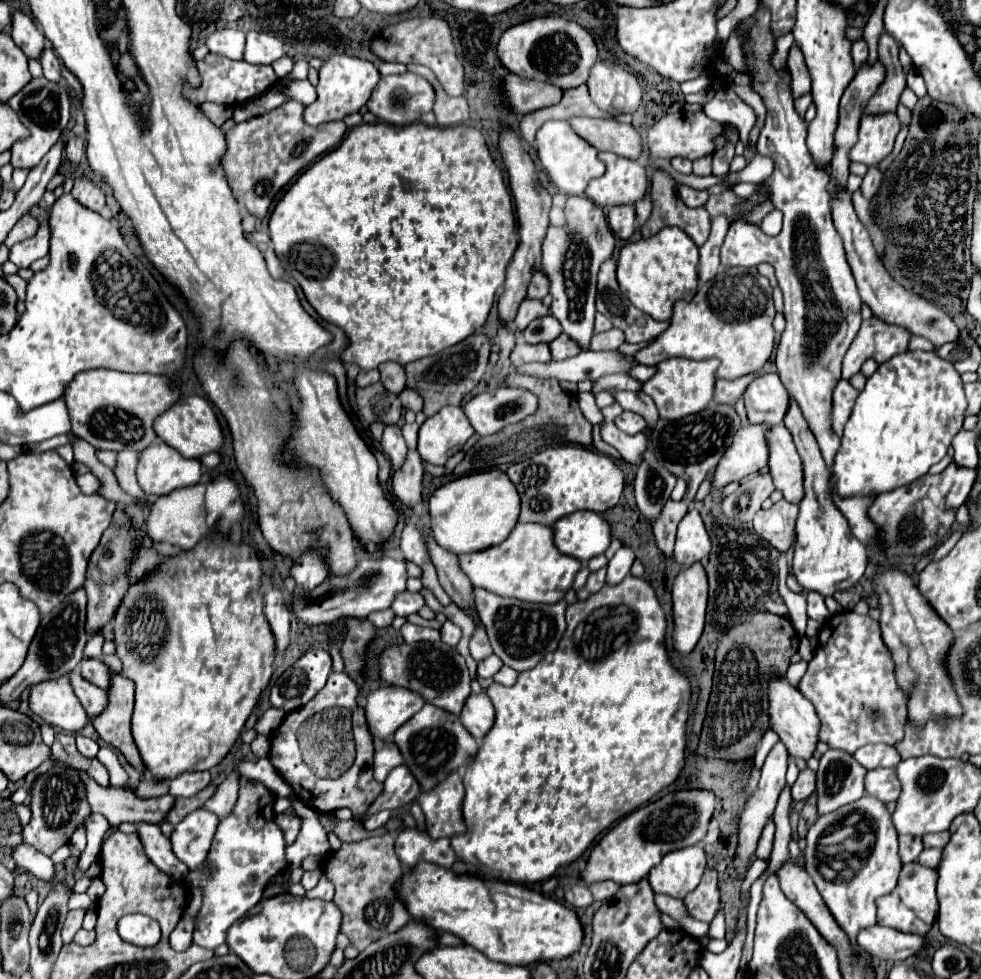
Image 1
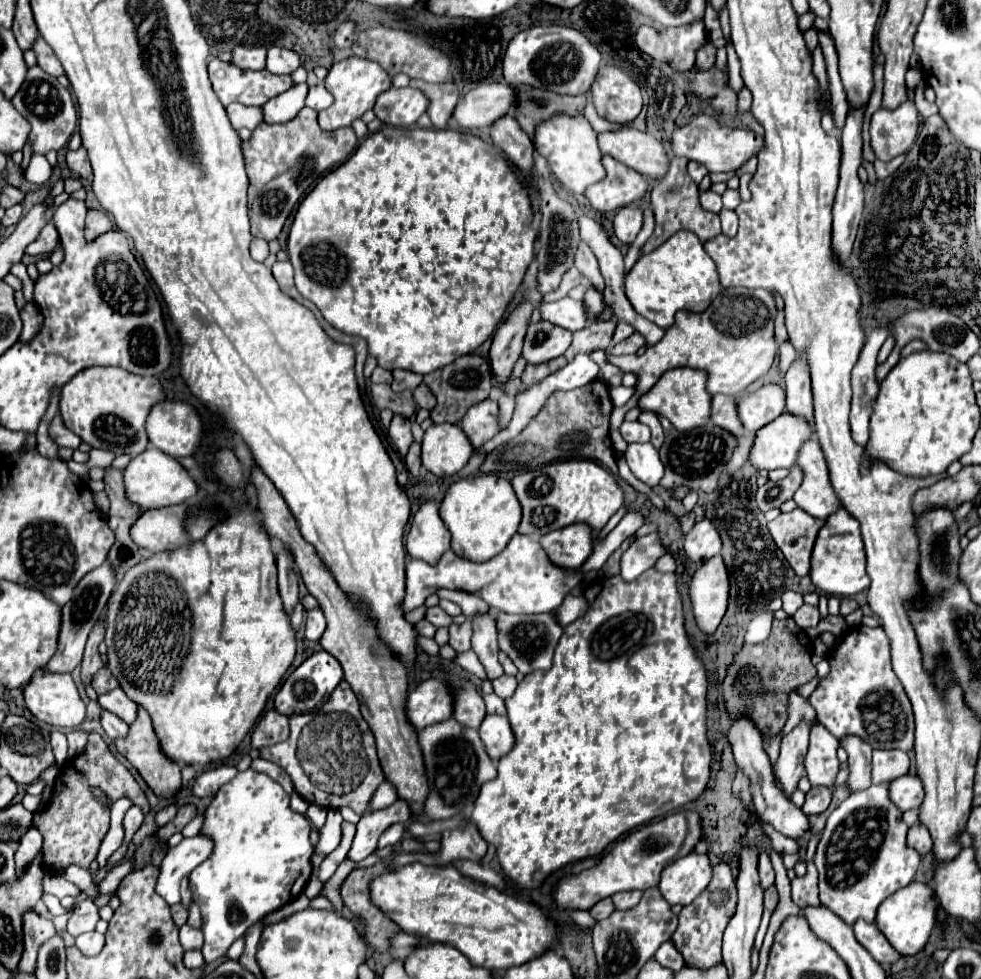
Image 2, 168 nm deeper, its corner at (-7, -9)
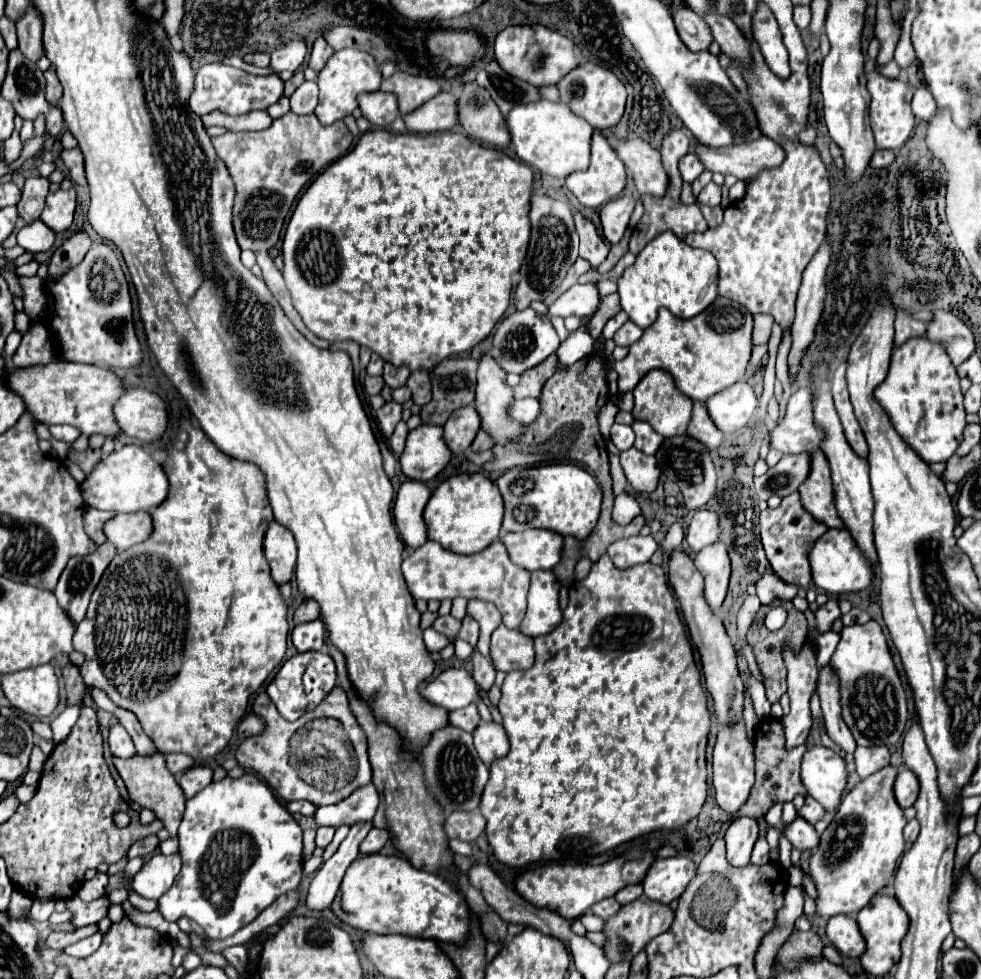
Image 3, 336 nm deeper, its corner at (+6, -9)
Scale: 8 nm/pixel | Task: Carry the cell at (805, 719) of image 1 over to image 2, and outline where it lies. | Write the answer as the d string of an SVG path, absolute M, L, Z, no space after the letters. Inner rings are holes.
M821 723L811 725L809 751L805 755L805 771L813 787L833 785L835 775L839 771L837 747L839 747L837 737L833 737Z

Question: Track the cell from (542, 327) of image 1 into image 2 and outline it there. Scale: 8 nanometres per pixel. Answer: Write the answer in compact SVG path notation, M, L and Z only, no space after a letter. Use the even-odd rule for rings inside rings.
M547 321L531 323L523 343L523 357L529 363L545 363L553 357L563 355L569 349L569 345L571 345L569 331Z

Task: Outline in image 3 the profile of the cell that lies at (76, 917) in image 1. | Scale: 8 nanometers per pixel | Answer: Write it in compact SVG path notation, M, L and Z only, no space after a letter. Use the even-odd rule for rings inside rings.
M104 895L90 903L84 903L78 897L70 897L70 899L66 899L66 907L74 911L72 923L76 927L82 927L82 925L92 925L92 923L98 923L100 919L104 919L108 915L110 899L108 899L108 895Z

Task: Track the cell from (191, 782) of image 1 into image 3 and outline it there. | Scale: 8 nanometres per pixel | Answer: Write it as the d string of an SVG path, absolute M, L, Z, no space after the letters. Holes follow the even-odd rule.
M192 767L192 769L184 771L184 775L180 777L180 787L182 787L184 795L190 799L198 791L202 791L206 785L210 785L210 781L212 781L210 767Z

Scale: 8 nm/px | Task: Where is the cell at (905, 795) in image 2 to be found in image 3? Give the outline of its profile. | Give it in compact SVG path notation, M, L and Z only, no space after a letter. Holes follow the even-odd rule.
M902 769L898 779L896 779L896 785L894 785L894 793L896 793L896 799L900 803L900 807L910 807L914 805L918 793L920 793L920 783L918 783L918 777L910 771L910 769Z

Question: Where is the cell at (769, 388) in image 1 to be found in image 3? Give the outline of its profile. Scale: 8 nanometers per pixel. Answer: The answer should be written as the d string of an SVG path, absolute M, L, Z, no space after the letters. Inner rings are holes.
M744 381L730 385L728 389L722 389L720 393L712 395L706 401L710 419L726 435L746 427L746 423L754 415L756 405L758 405L758 397L754 389Z

